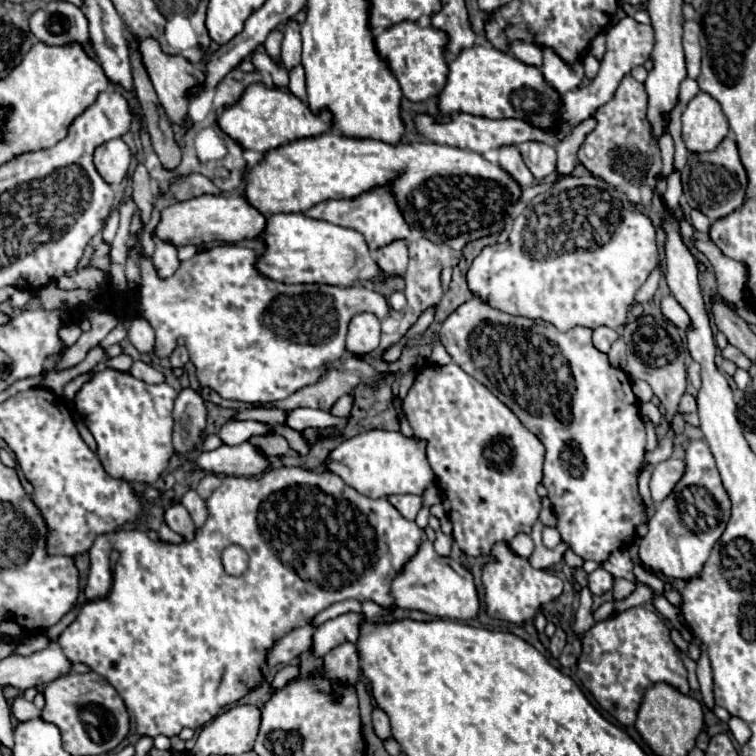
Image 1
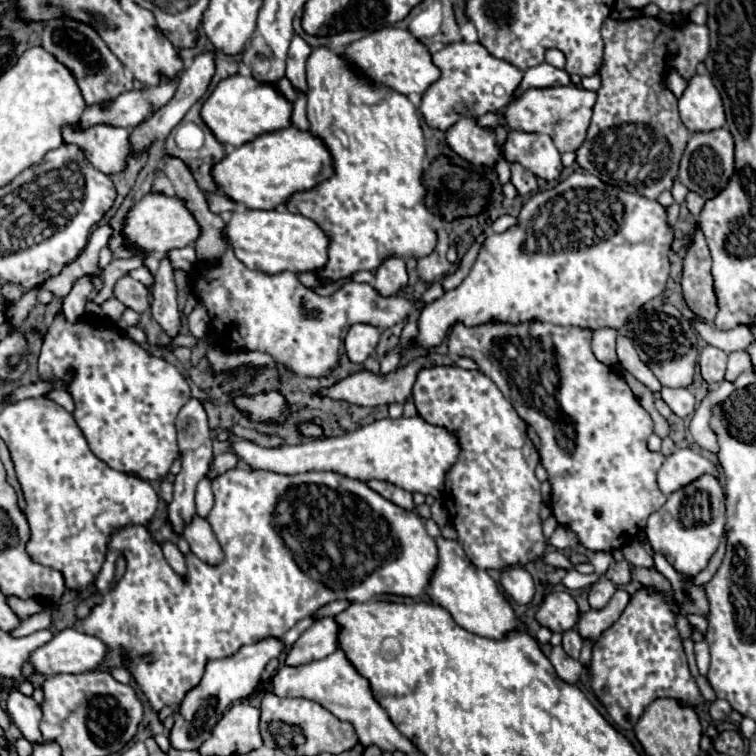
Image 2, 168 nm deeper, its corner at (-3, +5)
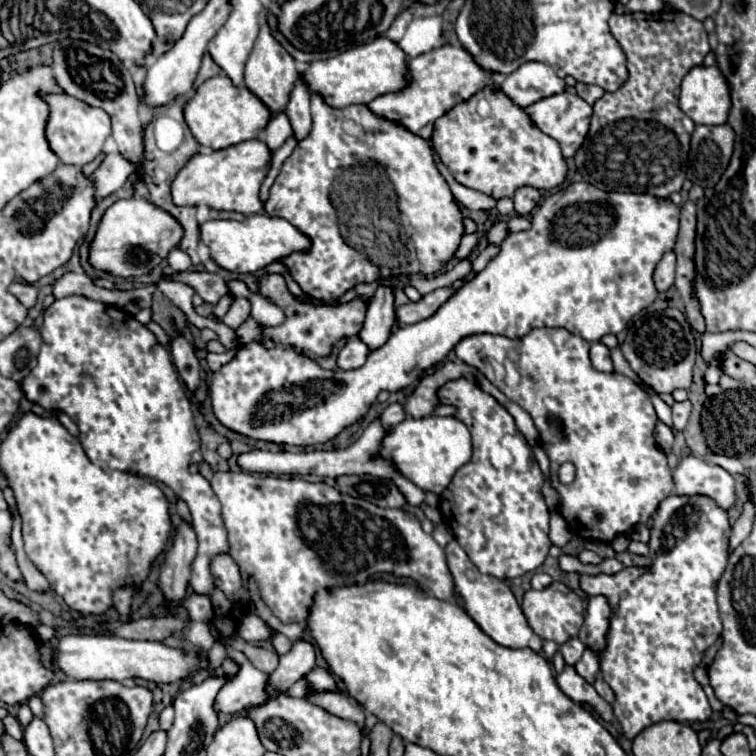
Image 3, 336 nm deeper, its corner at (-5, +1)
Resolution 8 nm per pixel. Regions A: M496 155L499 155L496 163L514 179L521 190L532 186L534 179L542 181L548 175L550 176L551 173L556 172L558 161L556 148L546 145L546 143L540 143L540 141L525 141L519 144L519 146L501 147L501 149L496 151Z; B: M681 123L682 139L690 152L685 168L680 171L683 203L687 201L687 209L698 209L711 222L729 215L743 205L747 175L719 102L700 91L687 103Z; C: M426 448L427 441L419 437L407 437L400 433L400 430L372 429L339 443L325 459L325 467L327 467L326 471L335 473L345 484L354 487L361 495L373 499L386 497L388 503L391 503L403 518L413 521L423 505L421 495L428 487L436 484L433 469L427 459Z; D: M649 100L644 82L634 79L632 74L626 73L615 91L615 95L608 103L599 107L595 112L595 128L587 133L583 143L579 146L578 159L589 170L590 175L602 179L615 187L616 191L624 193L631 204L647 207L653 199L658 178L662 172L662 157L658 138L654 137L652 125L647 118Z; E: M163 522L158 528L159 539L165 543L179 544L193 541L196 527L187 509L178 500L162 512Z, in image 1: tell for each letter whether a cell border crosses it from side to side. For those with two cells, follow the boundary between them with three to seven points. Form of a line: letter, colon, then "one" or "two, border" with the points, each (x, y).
A: two, border (518, 146), (518, 152), (522, 161), (535, 178)
B: two, border (730, 135), (727, 135), (712, 150), (690, 153)
C: two, border (420, 496), (418, 494), (395, 493), (389, 494), (386, 498)
D: one
E: two, border (163, 522), (177, 532), (184, 540)

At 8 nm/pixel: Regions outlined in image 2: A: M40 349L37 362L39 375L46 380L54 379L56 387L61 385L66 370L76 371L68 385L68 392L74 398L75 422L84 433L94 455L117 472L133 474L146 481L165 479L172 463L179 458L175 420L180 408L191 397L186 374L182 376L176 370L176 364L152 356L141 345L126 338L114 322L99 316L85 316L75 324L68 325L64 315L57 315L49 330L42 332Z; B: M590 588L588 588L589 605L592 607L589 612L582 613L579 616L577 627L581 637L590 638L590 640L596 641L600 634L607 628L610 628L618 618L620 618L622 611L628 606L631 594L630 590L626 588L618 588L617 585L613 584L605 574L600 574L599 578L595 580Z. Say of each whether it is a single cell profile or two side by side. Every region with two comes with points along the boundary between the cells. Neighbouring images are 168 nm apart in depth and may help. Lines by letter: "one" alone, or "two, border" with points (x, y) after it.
A: one
B: two, border (618, 588), (602, 607), (592, 609)

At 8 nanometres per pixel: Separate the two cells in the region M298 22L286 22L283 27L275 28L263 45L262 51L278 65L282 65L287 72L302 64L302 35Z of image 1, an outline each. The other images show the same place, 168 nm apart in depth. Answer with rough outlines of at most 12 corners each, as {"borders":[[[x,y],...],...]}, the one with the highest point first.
{"borders":[[[286,22],[281,65],[287,72],[302,64],[298,22]],[[281,28],[269,33],[261,46],[273,63],[282,64]]]}

